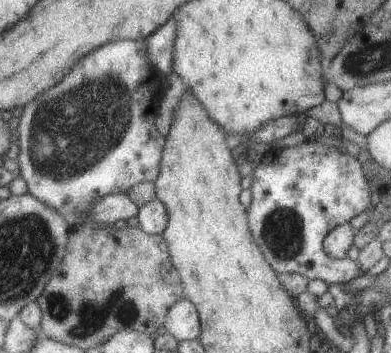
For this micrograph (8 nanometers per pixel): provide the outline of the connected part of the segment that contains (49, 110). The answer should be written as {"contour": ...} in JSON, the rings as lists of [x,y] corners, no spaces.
{"contour":[[[145,39],[144,40],[118,40],[115,42],[108,42],[90,53],[86,57],[82,57],[72,71],[52,89],[48,89],[46,93],[38,95],[34,101],[27,103],[23,107],[23,112],[19,118],[17,126],[19,152],[17,155],[17,163],[19,165],[19,174],[24,180],[27,187],[27,193],[41,201],[46,207],[53,209],[61,215],[69,225],[70,228],[88,223],[85,212],[93,206],[98,198],[103,198],[108,194],[124,194],[129,187],[140,182],[152,182],[156,179],[159,172],[161,151],[164,145],[163,136],[156,130],[154,126],[154,116],[156,109],[162,97],[160,82],[164,77],[158,69],[149,66],[145,54]]]}

